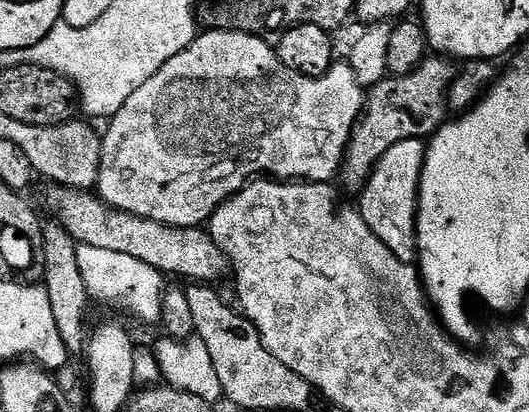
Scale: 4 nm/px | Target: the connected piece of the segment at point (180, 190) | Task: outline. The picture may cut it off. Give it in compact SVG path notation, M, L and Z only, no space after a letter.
M208 29L203 33L195 37L193 44L189 44L185 52L177 52L177 56L173 56L173 60L169 60L169 64L165 64L165 68L161 68L157 76L145 80L145 84L141 84L141 88L137 88L137 92L133 92L133 96L129 96L129 100L125 100L125 104L106 123L107 135L105 133L102 135L99 147L97 194L113 209L136 214L141 218L148 218L166 226L202 227L226 198L234 196L238 190L243 189L248 180L256 176L267 175L275 180L330 183L331 176L340 173L343 156L351 140L351 129L359 121L365 101L365 90L359 85L355 69L346 61L339 60L332 64L329 72L321 76L316 78L301 76L285 68L285 64L281 64L276 47L272 43L270 46L266 37L236 30Z

